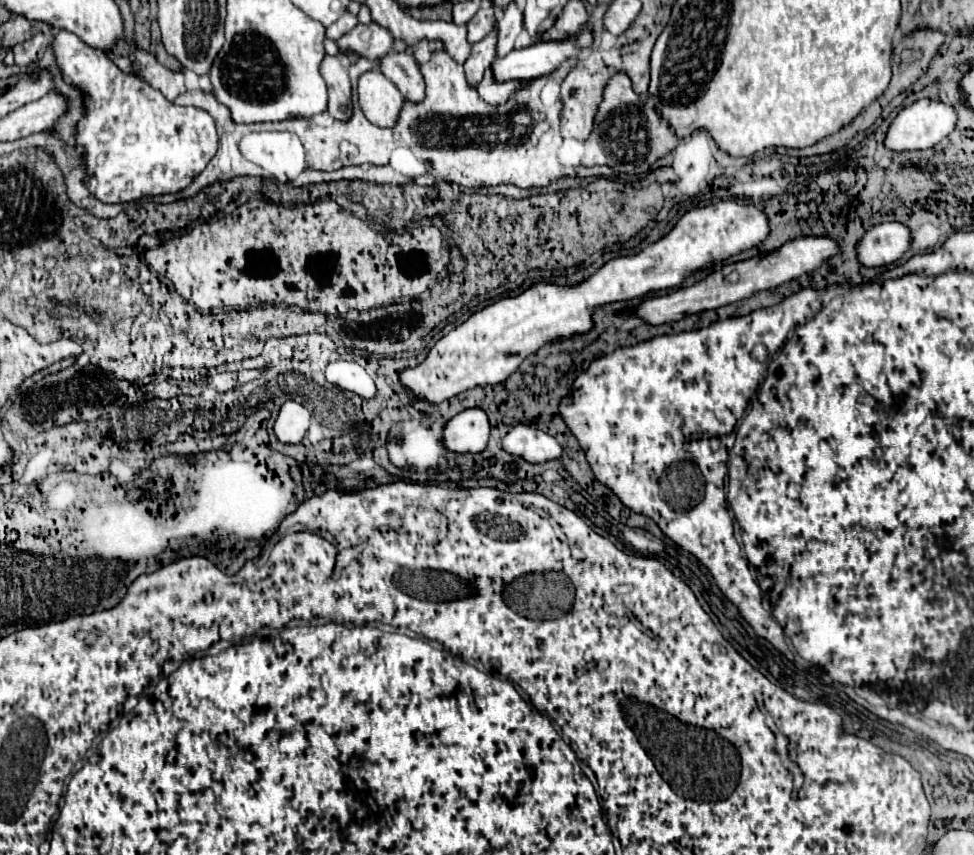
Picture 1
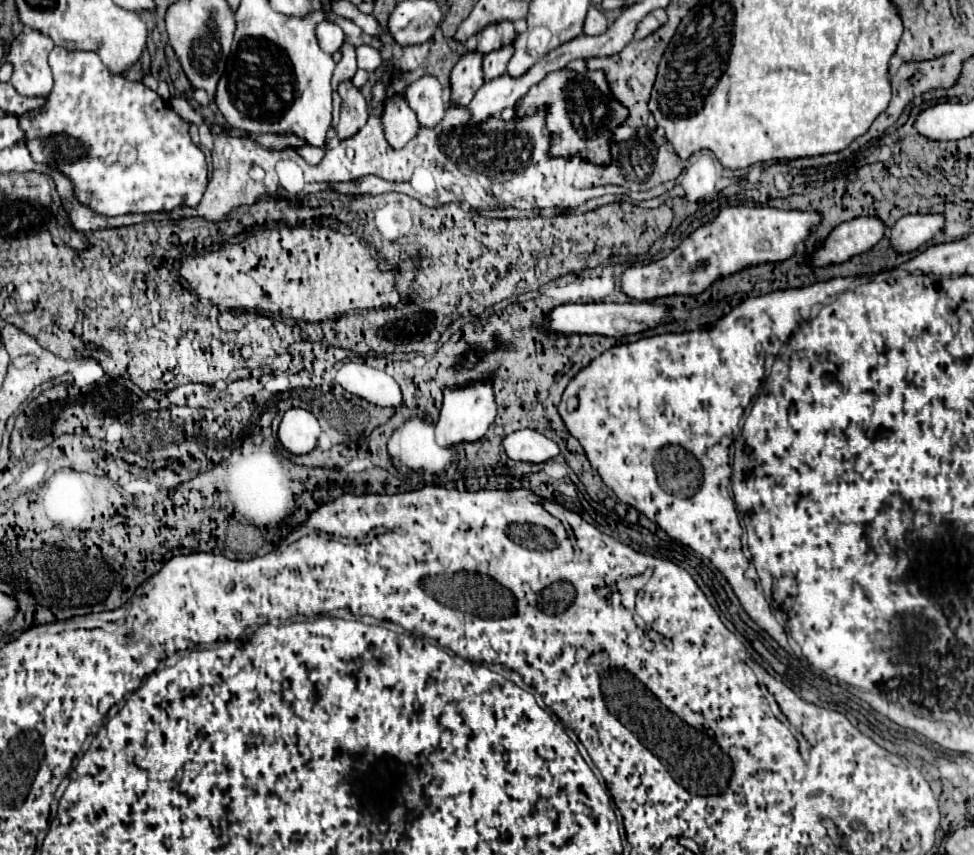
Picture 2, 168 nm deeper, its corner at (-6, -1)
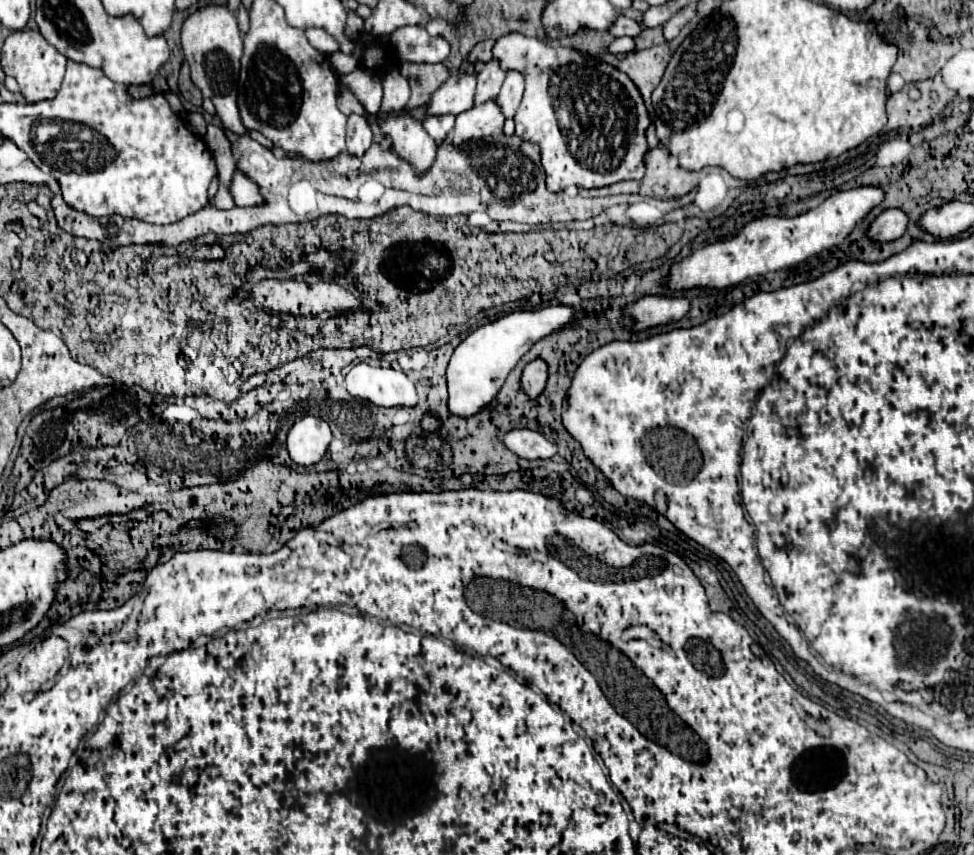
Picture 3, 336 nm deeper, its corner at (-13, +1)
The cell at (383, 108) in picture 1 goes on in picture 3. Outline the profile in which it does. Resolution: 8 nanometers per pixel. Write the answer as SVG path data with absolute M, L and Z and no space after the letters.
M409 114L381 120L381 130L391 138L395 154L411 164L415 174L425 174L437 156L437 144L427 136L423 124Z

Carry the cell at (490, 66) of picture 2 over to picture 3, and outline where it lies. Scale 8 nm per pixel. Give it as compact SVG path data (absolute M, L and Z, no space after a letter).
M497 60L485 64L485 68L477 74L477 88L475 88L475 106L497 98L501 84L505 80L505 72L499 68Z

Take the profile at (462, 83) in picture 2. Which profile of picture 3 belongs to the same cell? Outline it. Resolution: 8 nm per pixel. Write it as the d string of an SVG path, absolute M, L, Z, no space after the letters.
M453 72L429 98L423 118L443 116L443 114L461 114L473 106L475 96L475 74Z

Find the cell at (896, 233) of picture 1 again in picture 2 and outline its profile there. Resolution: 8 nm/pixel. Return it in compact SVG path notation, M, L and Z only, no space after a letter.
M940 214L934 216L902 216L890 230L890 246L898 254L908 254L918 250L922 244L932 240L934 234L940 232L944 218Z

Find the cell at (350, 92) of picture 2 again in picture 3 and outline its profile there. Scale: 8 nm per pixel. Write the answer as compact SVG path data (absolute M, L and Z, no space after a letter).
M351 114L347 122L347 152L351 156L363 156L373 142L371 126L363 116Z

